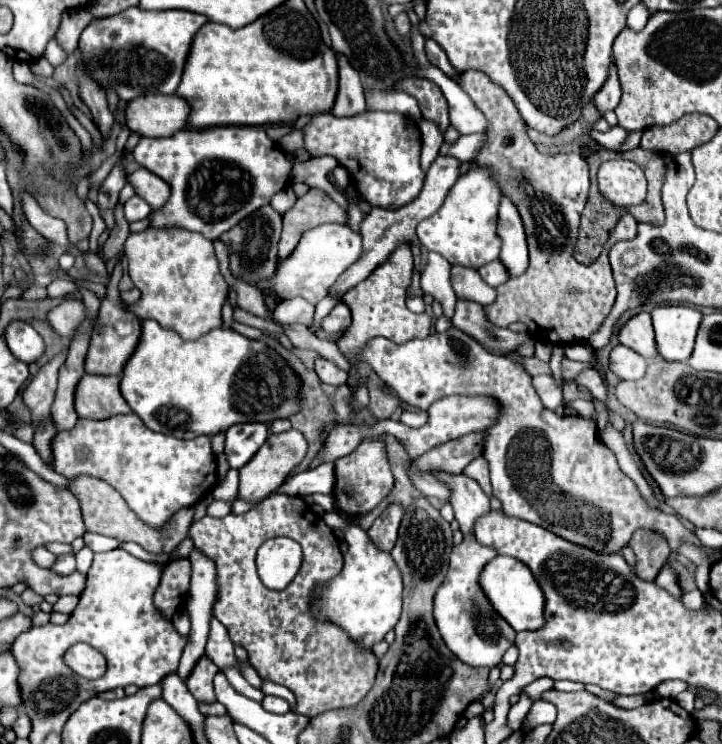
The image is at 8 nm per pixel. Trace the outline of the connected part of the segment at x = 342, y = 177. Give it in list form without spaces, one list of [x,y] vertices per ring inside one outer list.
[[[337,166],[331,173],[331,180],[339,187],[346,189],[349,184],[350,177],[346,169],[341,166]]]

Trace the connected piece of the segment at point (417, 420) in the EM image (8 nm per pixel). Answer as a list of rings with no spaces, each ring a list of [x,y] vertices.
[[[403,411],[401,421],[403,421],[405,425],[409,425],[409,427],[421,427],[423,423],[427,423],[427,411],[419,411],[419,413]]]

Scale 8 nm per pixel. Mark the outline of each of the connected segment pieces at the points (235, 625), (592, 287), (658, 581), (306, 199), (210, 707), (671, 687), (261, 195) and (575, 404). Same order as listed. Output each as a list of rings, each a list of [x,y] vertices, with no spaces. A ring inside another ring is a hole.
[[[273,495],[243,515],[231,513],[221,519],[205,515],[203,519],[193,521],[189,529],[189,535],[195,547],[217,563],[219,599],[215,601],[215,617],[227,627],[233,645],[241,645],[247,651],[249,663],[259,673],[259,677],[291,689],[297,697],[297,713],[307,715],[309,719],[325,711],[331,711],[331,709],[355,707],[373,687],[375,675],[379,669],[379,657],[375,657],[373,651],[353,641],[341,627],[335,627],[327,621],[319,621],[311,615],[311,601],[315,595],[315,589],[329,583],[331,577],[335,577],[343,569],[343,555],[339,551],[339,539],[325,523],[317,523],[317,521],[319,521],[317,515],[309,509],[309,505],[301,497]],[[279,535],[291,537],[297,543],[301,543],[303,565],[295,581],[287,589],[271,591],[261,583],[257,575],[255,555],[257,555],[257,549],[267,539],[273,539]]]
[[[465,71],[461,73],[459,85],[471,95],[475,105],[489,119],[489,139],[475,163],[493,169],[495,179],[501,185],[501,193],[511,197],[521,213],[529,243],[527,271],[495,289],[497,299],[483,307],[487,321],[497,327],[509,327],[511,323],[521,321],[529,327],[529,331],[541,329],[555,333],[555,339],[559,341],[545,337],[547,343],[585,343],[589,335],[593,335],[603,325],[603,319],[607,319],[615,303],[615,283],[607,253],[613,243],[635,237],[637,221],[629,211],[625,211],[619,217],[615,229],[609,233],[603,255],[591,265],[577,263],[573,259],[573,247],[577,243],[579,217],[589,195],[587,161],[577,153],[547,155],[537,151],[533,141],[527,137],[525,121],[515,111],[509,95],[485,73]]]
[[[665,563],[663,569],[659,571],[659,575],[655,577],[655,585],[657,587],[663,587],[667,593],[671,593],[675,599],[681,601],[683,589],[679,587],[679,577],[677,577],[677,573],[673,571],[673,567],[669,563]]]
[[[309,189],[297,203],[283,215],[283,233],[279,241],[279,259],[287,259],[305,231],[321,223],[347,223],[347,211],[337,205],[327,193]]]
[[[219,701],[199,703],[199,711],[203,711],[203,715],[227,715],[227,709]]]
[[[665,681],[655,691],[657,691],[659,697],[671,697],[671,699],[675,699],[685,689],[687,689],[687,685],[683,681]]]
[[[231,125],[231,127],[211,127],[203,131],[181,129],[175,135],[163,139],[143,137],[133,149],[133,157],[141,167],[161,177],[171,189],[167,203],[149,215],[149,227],[153,229],[181,227],[187,231],[201,233],[211,241],[217,239],[221,233],[229,231],[233,225],[237,225],[241,219],[245,219],[259,207],[267,205],[277,191],[289,185],[287,175],[291,171],[291,163],[287,161],[285,153],[279,149],[275,141],[267,137],[262,126]]]
[[[577,399],[571,402],[571,407],[575,409],[577,415],[587,417],[587,419],[593,419],[593,421],[595,421],[595,424],[597,424],[597,412],[592,402]]]

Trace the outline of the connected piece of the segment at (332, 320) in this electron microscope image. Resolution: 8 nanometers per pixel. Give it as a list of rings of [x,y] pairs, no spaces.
[[[339,303],[323,321],[321,321],[321,329],[335,333],[335,331],[343,331],[351,325],[351,311],[345,303]]]

